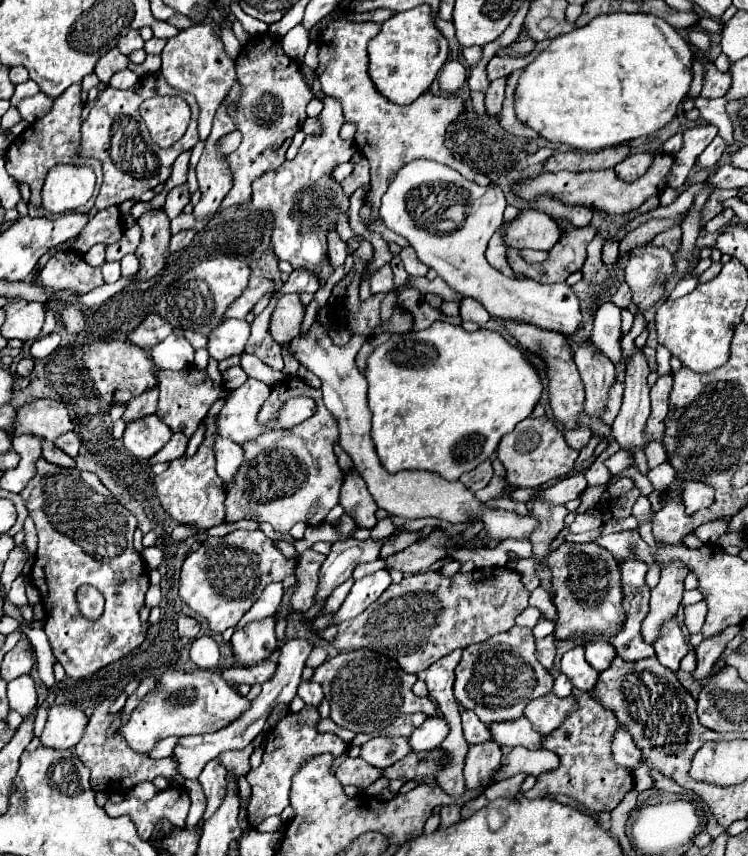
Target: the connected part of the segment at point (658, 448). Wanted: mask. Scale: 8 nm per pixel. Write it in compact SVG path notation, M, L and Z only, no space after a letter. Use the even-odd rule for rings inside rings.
M653 441L649 443L647 448L645 448L645 456L647 456L647 464L649 464L649 468L655 468L655 466L667 462L667 454L665 454L661 442Z

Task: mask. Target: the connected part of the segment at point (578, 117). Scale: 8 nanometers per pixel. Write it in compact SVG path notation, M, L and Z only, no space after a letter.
M605 14L587 26L557 36L529 66L525 66L517 90L517 118L537 130L549 142L569 144L593 152L617 146L639 136L653 134L667 126L693 82L691 44L665 20L653 14Z

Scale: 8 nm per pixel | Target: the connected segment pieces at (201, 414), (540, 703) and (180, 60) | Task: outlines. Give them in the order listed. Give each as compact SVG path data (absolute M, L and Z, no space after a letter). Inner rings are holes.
M195 366L183 368L183 370L159 370L159 404L157 404L157 416L173 430L183 432L187 438L191 438L203 418L207 416L209 408L219 400L223 386L215 386L213 380L207 376L205 370L199 370Z
M545 694L527 704L525 718L533 722L533 728L537 728L543 734L549 734L555 728L559 728L559 724L563 724L569 712L575 710L577 710L577 700L573 696L559 698L553 694Z
M193 24L191 28L181 30L175 38L169 38L163 52L161 52L161 74L165 76L167 84L193 94L197 98L197 104L201 108L199 114L199 138L205 140L211 132L211 122L215 116L215 110L219 108L219 104L223 102L223 98L227 96L229 88L235 82L235 62L227 58L221 40L215 38L211 26L207 24Z

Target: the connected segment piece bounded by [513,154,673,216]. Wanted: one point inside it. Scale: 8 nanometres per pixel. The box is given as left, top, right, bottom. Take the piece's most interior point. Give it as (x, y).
(602, 189)

